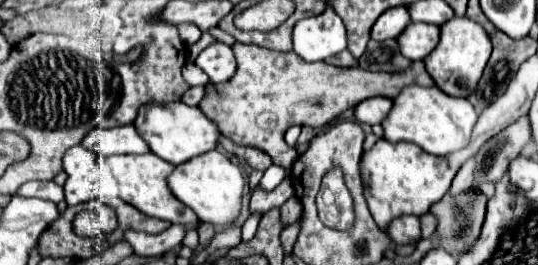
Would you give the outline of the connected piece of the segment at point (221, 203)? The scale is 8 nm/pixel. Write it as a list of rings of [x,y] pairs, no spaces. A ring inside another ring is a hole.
[[[219,151],[203,153],[203,157],[193,157],[191,161],[185,161],[183,165],[177,165],[167,177],[167,185],[175,197],[191,207],[199,221],[207,223],[221,223],[229,225],[239,217],[241,209],[241,197],[243,197],[243,187],[245,187],[245,177],[237,165],[231,163],[231,159]]]

